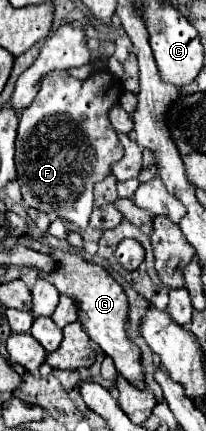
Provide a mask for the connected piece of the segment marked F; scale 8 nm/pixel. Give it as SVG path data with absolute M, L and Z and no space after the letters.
M106 70L94 72L88 80L76 80L68 72L50 72L26 112L20 114L16 138L16 172L22 186L22 198L30 208L60 216L78 228L88 226L92 212L92 188L110 174L110 164L122 158L122 146L108 120L108 110L118 102L122 84Z

